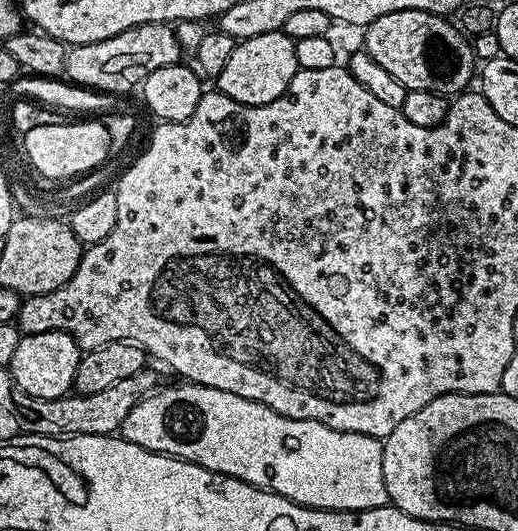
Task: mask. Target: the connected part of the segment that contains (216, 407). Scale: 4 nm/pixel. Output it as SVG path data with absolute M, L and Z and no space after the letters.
M189 381L179 384L179 387L163 386L141 399L128 417L124 417L120 428L121 438L149 451L157 451L160 455L187 459L213 471L215 475L239 479L319 511L367 511L390 503L390 494L384 485L383 440L360 433L337 431L328 425L320 425L320 421L289 419L268 409L263 403L236 397L236 393L224 393L224 389L202 387Z

